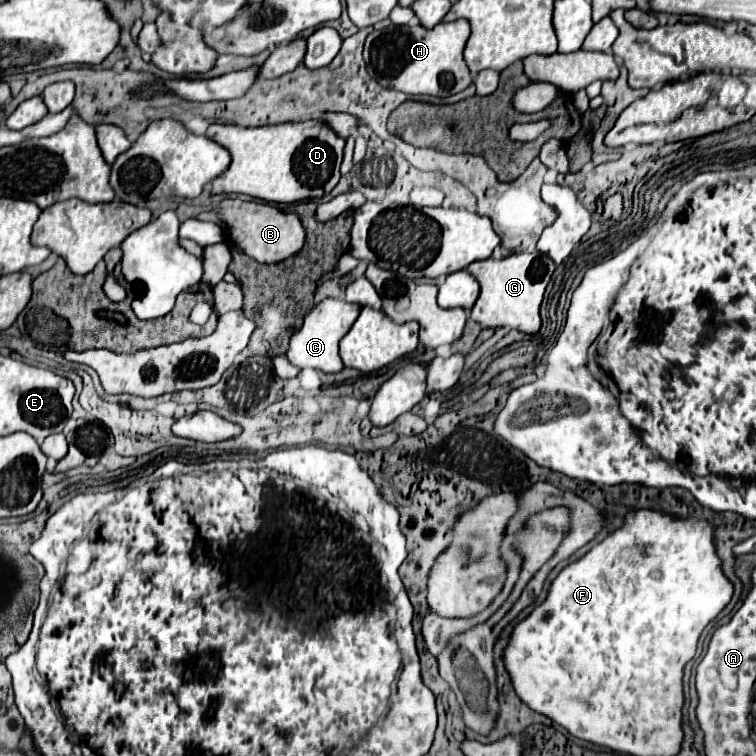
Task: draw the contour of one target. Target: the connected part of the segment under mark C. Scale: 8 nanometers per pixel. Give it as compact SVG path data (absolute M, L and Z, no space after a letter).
M325 298L313 306L313 310L305 316L299 332L291 336L291 344L287 350L287 358L297 368L315 368L321 372L339 372L343 362L339 358L339 340L349 332L353 322L361 312L359 304L349 304L337 298Z

